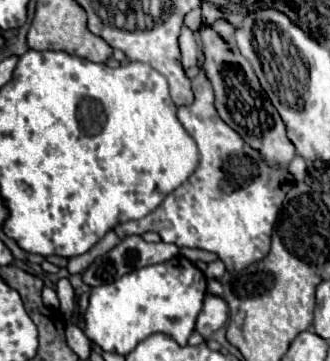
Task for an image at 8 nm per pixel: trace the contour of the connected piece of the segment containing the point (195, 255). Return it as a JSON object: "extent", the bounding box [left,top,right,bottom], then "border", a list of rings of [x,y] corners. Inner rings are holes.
{"extent":[181,247,217,263],"border":[[[183,247],[181,249],[181,255],[187,257],[189,261],[205,261],[205,263],[211,263],[217,259],[215,253],[209,253],[209,251],[203,251],[203,249],[189,249],[189,247]]]}

